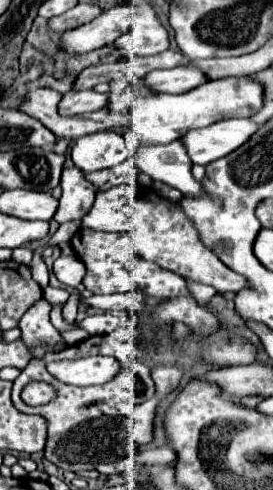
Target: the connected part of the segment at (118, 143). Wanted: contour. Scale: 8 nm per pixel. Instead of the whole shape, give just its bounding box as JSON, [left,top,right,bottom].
[71,132,127,172]

